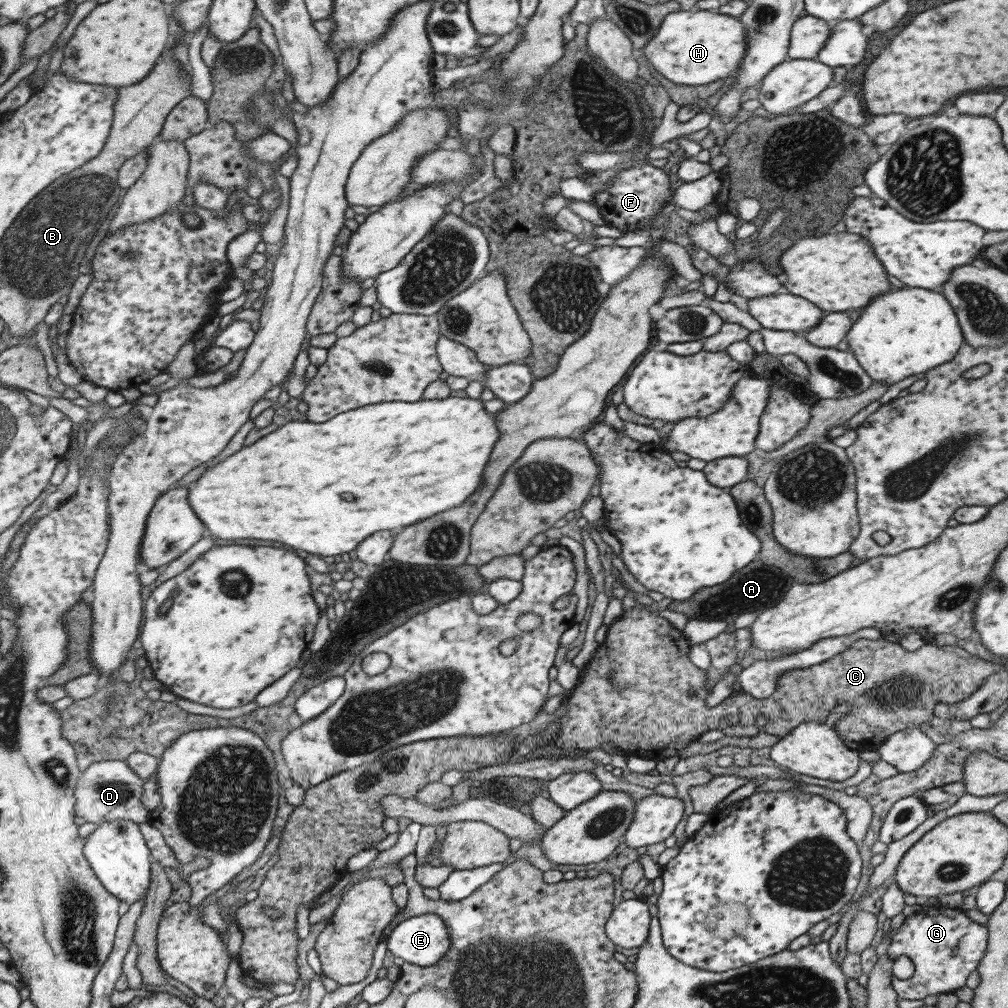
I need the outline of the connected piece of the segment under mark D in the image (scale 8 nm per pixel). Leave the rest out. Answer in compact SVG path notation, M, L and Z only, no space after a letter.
M104 760L94 762L85 767L85 770L80 771L79 778L74 786L73 796L74 815L81 816L85 822L102 823L112 820L130 820L131 822L141 824L146 822L147 810L141 802L144 781L130 770L124 760Z

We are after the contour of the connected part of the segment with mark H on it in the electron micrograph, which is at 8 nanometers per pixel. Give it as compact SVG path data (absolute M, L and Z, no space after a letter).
M701 9L688 12L679 10L665 15L657 29L657 34L638 53L645 56L653 71L661 74L669 82L675 85L701 86L727 76L733 77L737 73L741 59L744 58L745 49L744 26L738 18Z

